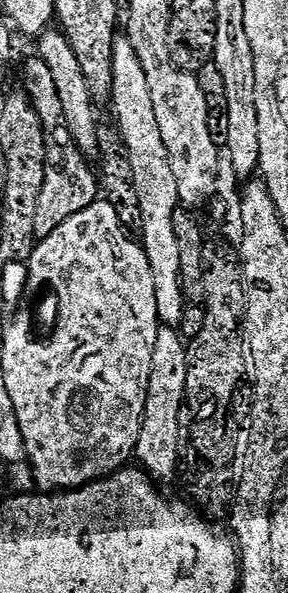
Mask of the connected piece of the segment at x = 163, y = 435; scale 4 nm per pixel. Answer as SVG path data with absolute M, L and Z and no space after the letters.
M158 329L155 340L155 356L151 356L151 380L147 388L147 404L142 414L142 431L135 458L139 460L140 469L150 476L177 473L179 460L179 416L185 405L187 388L187 364L189 352L186 343L176 329Z

